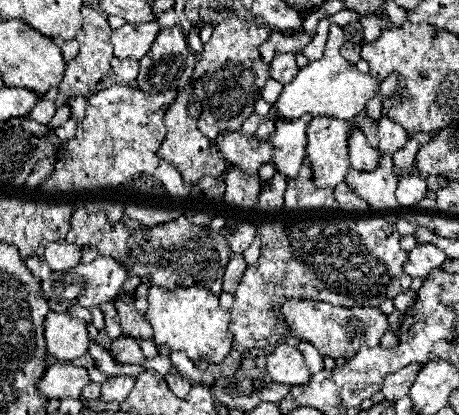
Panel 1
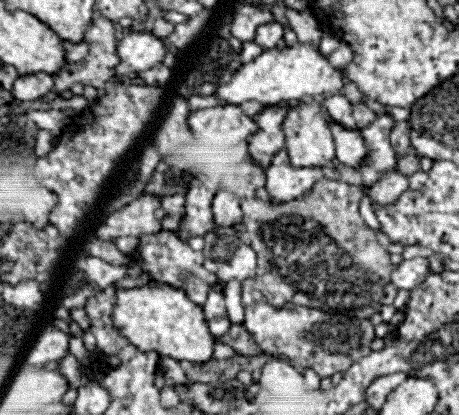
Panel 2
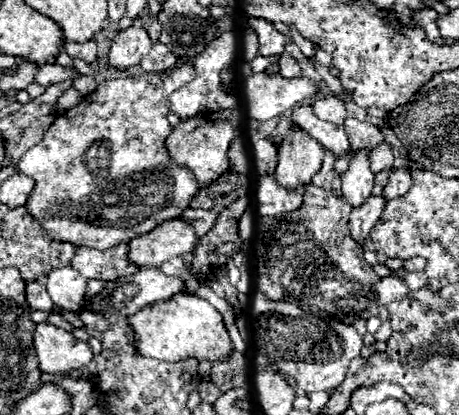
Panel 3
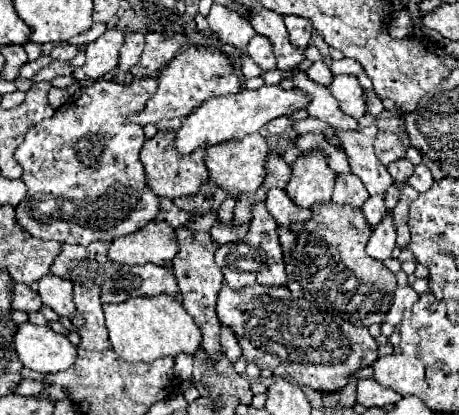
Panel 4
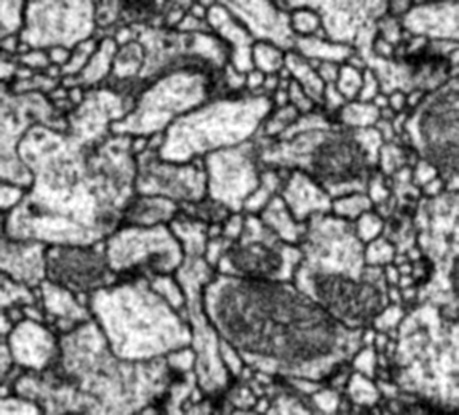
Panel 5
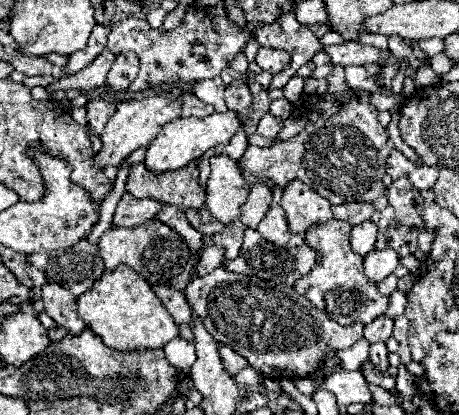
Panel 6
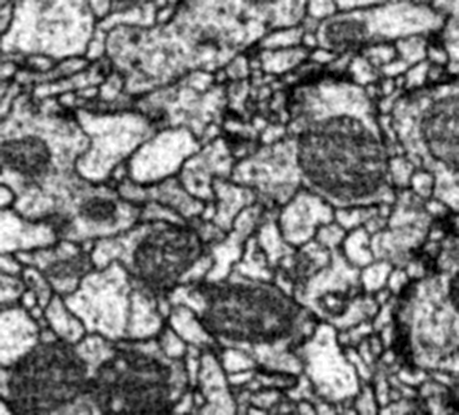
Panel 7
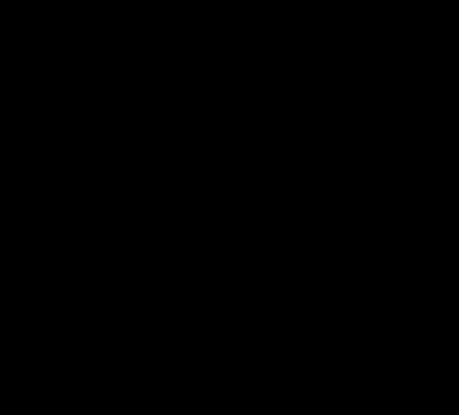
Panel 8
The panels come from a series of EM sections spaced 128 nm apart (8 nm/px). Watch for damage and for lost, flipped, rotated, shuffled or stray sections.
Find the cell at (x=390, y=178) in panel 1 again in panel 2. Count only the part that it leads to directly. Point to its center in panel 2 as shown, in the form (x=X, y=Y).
(x=351, y=148)

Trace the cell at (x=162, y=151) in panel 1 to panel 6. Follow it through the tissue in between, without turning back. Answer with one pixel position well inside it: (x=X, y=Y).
(x=181, y=190)

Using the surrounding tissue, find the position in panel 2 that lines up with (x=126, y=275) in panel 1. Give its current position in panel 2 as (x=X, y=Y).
(x=105, y=280)

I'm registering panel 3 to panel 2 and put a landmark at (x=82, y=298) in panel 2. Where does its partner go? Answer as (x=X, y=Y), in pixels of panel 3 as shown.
(x=116, y=314)

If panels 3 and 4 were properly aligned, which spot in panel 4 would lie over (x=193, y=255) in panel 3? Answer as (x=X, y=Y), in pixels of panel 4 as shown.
(x=176, y=254)

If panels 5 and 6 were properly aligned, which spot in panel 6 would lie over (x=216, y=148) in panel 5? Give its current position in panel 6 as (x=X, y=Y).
(x=216, y=148)

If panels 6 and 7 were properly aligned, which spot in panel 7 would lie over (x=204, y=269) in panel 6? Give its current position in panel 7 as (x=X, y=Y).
(x=204, y=269)

